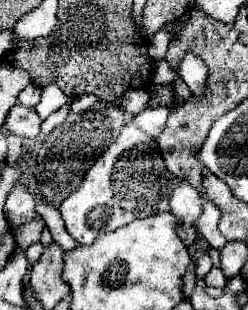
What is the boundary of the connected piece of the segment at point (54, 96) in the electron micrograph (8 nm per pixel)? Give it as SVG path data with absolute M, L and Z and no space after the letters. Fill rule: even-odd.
M50 84L50 86L44 86L44 88L42 88L40 104L38 104L34 110L36 110L38 116L44 120L44 118L48 118L56 108L60 108L62 104L72 102L72 100L74 100L74 98L66 96L62 90L56 90L56 86Z

